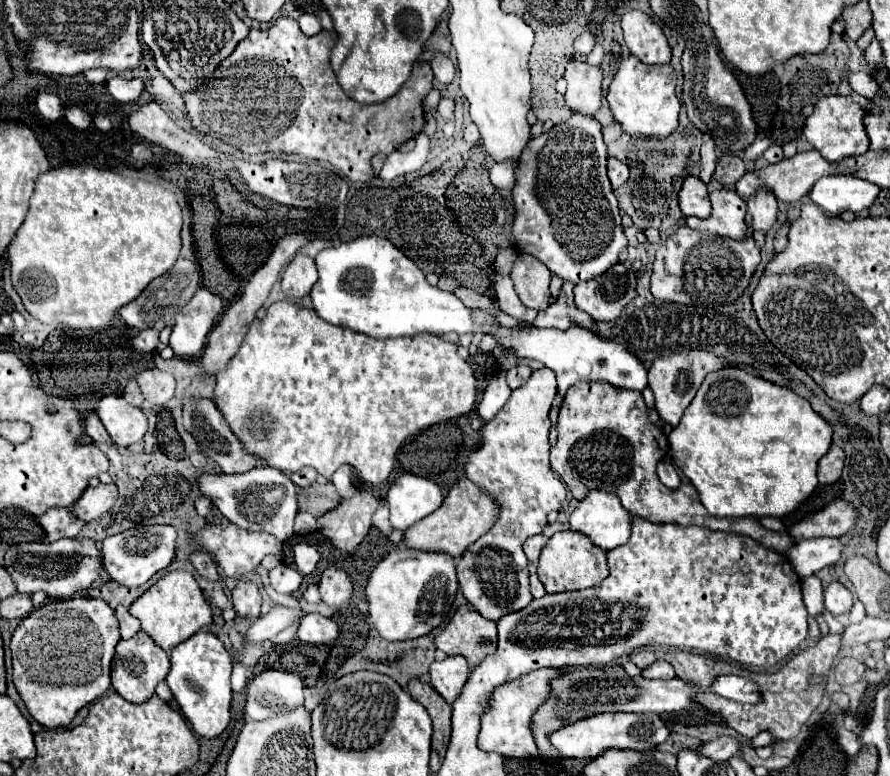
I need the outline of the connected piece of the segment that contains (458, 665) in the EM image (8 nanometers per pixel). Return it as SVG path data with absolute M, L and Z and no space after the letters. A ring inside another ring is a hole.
M447 657L443 661L435 661L429 665L429 675L431 675L431 687L449 703L461 695L467 679L469 679L469 665L467 661L459 657Z

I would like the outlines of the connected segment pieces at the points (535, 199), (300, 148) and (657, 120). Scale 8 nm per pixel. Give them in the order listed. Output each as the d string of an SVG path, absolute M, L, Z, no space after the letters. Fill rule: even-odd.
M573 113L567 121L555 125L551 131L531 139L527 151L523 151L523 159L517 165L513 201L513 237L519 249L537 257L551 273L565 281L583 283L603 275L609 267L619 263L619 251L627 247L617 199L607 179L607 145L603 143L601 123L593 117Z
M279 17L279 21L275 21L267 31L251 29L249 35L235 47L235 51L217 65L215 73L205 85L183 93L187 119L191 121L197 133L209 135L213 139L221 139L223 143L229 143L235 149L257 145L257 151L247 151L249 155L297 153L307 159L313 159L313 151L315 151L315 159L329 161L353 181L373 179L375 177L371 167L373 155L377 153L389 155L401 143L421 133L425 123L421 101L431 91L431 67L423 63L415 63L409 81L399 89L399 93L395 93L389 101L381 105L361 107L359 103L353 103L351 97L343 95L343 89L339 87L335 73L331 71L329 51L335 41L337 41L335 33L319 33L313 37L303 35L297 21L291 17ZM403 113L411 115L409 125L403 125L401 121Z
M627 57L607 93L607 101L623 131L639 139L661 139L671 135L679 125L679 99L675 95L677 75L671 65L645 65L637 57Z

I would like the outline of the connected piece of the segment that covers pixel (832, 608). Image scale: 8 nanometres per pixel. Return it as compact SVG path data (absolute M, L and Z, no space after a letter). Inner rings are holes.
M833 581L827 589L825 589L825 609L831 615L843 615L851 609L853 605L853 595L849 593L849 589L845 585L841 585L839 581Z

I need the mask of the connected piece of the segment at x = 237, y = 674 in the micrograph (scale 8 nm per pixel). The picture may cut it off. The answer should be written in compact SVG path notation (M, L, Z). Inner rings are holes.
M243 663L233 667L233 675L231 675L231 683L233 683L233 693L243 691L245 683L247 683L247 667Z

